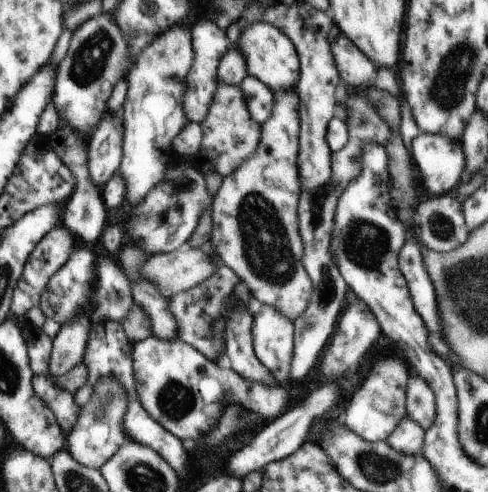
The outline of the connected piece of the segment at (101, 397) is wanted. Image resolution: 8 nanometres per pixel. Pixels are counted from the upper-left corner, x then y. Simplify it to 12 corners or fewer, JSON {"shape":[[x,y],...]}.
{"shape":[[100,377],[66,436],[80,464],[99,469],[128,440],[129,398]]}

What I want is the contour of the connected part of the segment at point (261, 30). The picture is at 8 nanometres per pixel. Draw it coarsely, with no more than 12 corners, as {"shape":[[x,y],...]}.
{"shape":[[254,23],[234,45],[248,75],[274,93],[295,88],[301,71],[294,43]]}

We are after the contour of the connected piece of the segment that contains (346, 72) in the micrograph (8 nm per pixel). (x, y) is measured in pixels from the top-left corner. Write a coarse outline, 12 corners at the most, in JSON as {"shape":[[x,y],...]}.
{"shape":[[342,32],[331,50],[342,84],[362,86],[378,69]]}

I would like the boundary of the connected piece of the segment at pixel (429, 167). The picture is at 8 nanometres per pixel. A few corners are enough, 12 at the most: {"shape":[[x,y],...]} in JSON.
{"shape":[[424,133],[412,141],[429,196],[454,194],[466,174],[461,141]]}

